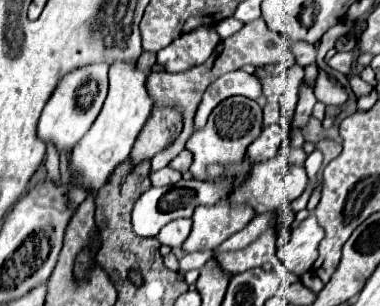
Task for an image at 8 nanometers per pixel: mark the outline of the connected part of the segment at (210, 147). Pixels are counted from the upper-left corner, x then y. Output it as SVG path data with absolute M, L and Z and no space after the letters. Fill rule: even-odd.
M243 96L239 98L227 98L227 102L221 102L213 112L207 124L201 130L195 130L193 136L187 140L185 150L193 154L191 172L195 178L205 180L207 178L207 166L215 162L233 164L239 162L239 158L245 156L247 146L261 134L261 108L255 100L247 100Z

